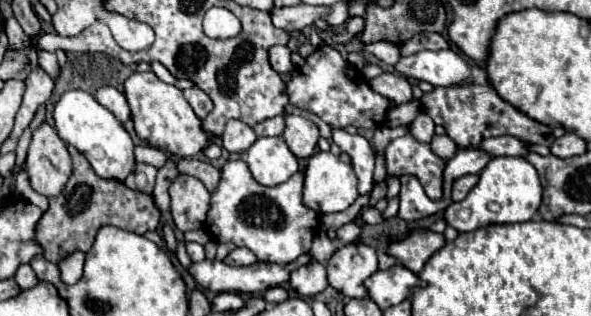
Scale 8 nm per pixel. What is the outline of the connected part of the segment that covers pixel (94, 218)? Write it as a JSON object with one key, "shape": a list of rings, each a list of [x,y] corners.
{"shape":[[[67,147],[73,159],[73,175],[69,177],[63,193],[59,197],[49,199],[49,209],[43,213],[35,227],[35,241],[43,249],[49,261],[59,263],[63,257],[71,255],[73,251],[89,251],[97,229],[103,225],[115,225],[133,233],[147,233],[155,231],[161,221],[161,211],[157,209],[153,195],[133,191],[121,181],[109,181],[95,175],[93,167],[75,147]]]}

